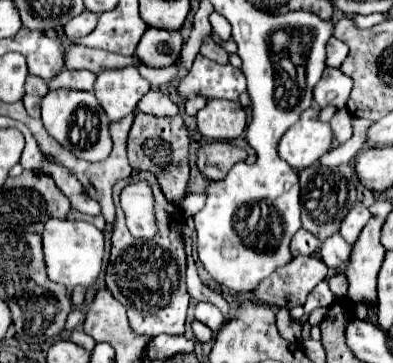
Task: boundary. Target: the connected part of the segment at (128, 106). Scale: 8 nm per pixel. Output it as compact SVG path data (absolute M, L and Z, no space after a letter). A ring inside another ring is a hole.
M135 67L103 69L97 73L95 97L105 109L109 121L119 121L133 113L139 99L151 89L149 81Z

